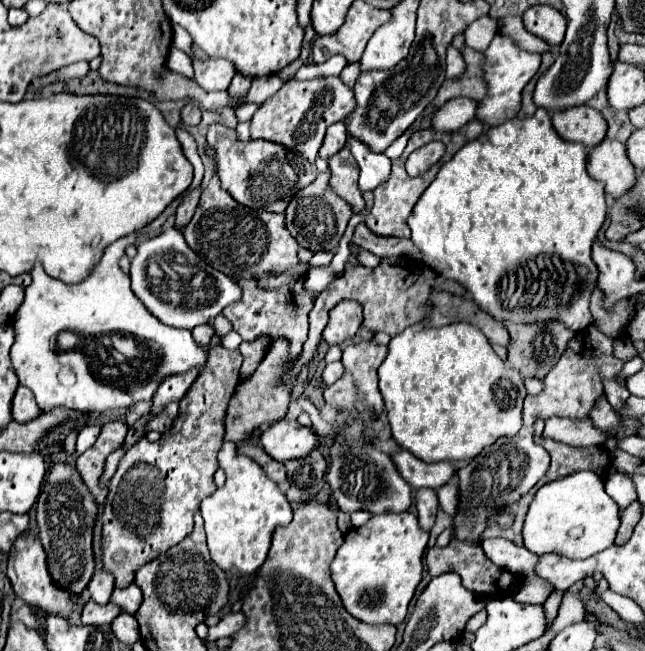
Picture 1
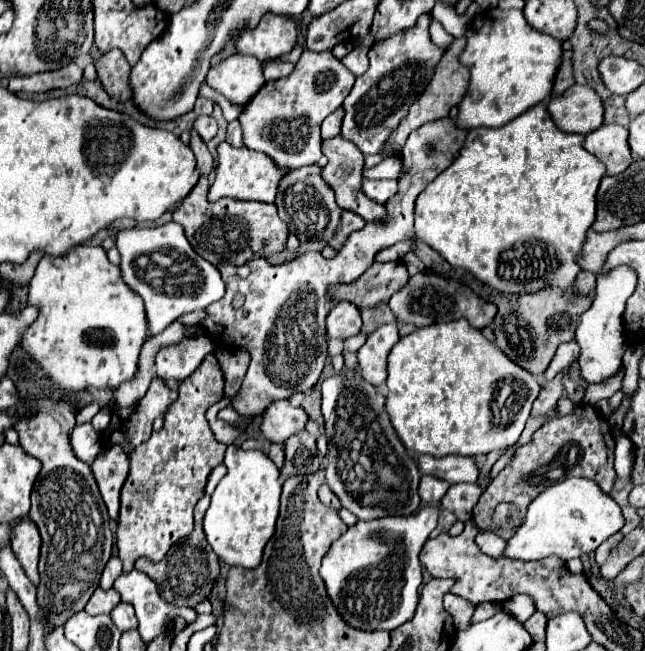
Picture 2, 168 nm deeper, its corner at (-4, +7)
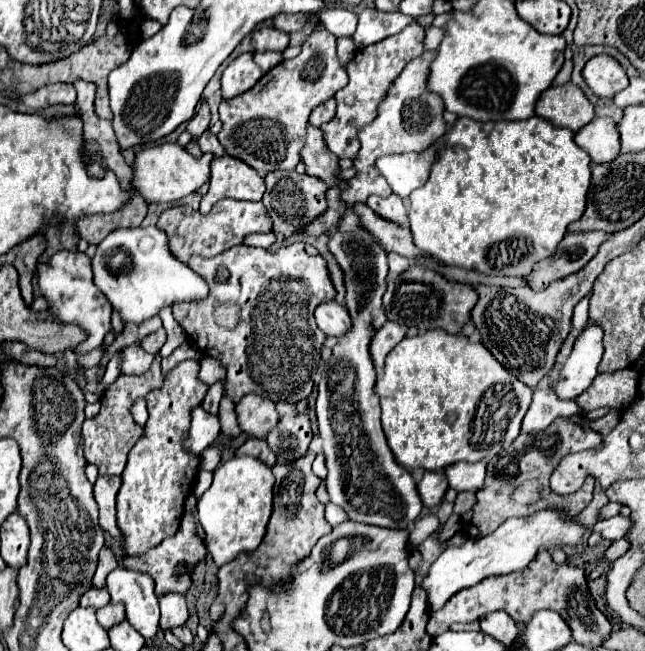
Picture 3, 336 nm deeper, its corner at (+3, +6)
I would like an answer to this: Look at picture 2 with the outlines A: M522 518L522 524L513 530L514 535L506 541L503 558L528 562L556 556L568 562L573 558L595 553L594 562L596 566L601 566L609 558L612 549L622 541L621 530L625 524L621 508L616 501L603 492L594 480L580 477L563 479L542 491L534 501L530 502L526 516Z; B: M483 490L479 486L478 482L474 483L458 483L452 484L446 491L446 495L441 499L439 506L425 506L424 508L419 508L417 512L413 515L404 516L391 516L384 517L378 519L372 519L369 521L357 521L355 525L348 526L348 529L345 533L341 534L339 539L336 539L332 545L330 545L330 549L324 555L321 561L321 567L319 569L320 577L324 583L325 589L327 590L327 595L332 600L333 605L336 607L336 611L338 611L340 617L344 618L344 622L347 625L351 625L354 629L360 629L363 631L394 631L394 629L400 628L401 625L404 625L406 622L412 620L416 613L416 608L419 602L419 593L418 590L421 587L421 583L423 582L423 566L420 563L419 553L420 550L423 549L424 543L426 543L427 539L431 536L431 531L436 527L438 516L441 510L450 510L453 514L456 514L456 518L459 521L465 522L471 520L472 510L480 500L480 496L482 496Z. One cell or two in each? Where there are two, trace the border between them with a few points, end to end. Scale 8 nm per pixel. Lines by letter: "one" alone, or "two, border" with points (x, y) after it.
A: two, border (620, 532), (618, 531), (608, 536), (595, 549), (595, 552)
B: one

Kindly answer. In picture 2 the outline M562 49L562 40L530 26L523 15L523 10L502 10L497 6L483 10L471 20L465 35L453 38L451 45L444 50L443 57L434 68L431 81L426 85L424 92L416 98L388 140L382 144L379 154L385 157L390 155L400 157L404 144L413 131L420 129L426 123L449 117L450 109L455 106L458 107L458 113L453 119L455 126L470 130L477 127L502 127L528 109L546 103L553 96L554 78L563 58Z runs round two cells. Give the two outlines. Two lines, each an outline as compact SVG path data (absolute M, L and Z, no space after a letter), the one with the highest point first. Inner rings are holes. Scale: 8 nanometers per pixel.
M499 7L483 10L471 20L465 35L464 49L458 55L458 62L468 68L469 82L464 97L458 103L458 113L453 119L459 129L477 127L502 127L528 111L528 109L550 100L554 78L563 58L562 40L544 34L526 21L523 10L502 10Z
M458 35L457 38L453 38L451 45L444 50L443 57L440 59L439 64L436 64L431 81L426 85L424 92L420 93L420 96L416 98L414 104L412 104L411 108L406 112L406 116L403 117L403 120L400 120L398 127L390 134L388 140L382 144L379 154L385 157L390 155L400 157L404 144L406 144L406 140L408 140L408 137L411 136L413 131L420 129L420 127L423 127L426 123L449 117L450 109L458 105L462 97L464 97L465 91L468 89L468 68L465 68L458 62L458 55L462 49L464 49L464 46L464 35Z

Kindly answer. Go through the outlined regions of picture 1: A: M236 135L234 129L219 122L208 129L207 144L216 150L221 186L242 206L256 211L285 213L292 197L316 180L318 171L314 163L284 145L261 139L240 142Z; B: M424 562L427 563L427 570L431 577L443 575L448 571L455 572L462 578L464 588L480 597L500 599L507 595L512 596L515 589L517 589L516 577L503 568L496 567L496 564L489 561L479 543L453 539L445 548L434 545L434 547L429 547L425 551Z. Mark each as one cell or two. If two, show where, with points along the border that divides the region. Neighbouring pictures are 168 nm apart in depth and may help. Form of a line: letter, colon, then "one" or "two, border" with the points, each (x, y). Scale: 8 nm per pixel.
A: one
B: one

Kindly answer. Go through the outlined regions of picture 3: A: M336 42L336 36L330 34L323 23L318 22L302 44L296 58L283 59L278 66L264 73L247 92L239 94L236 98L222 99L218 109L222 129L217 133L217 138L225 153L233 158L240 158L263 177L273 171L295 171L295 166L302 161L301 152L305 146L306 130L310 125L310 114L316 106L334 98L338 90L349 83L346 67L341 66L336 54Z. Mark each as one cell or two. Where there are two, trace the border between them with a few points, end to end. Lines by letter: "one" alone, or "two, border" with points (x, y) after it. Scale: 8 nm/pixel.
A: one

